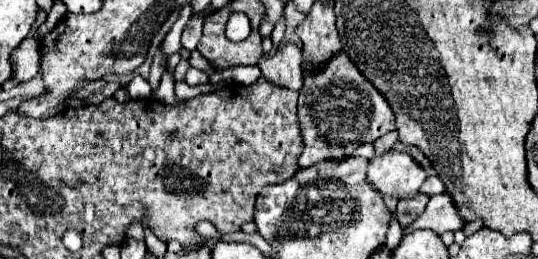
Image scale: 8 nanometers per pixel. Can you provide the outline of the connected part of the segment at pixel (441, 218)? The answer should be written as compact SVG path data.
M441 193L433 195L427 203L425 213L409 227L403 229L403 233L411 233L415 229L433 229L437 235L443 235L445 231L459 231L463 229L463 219L459 217L459 211L451 199L451 195Z

